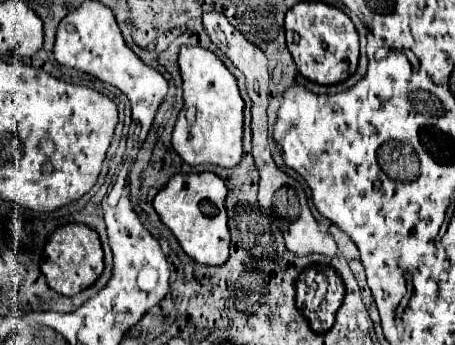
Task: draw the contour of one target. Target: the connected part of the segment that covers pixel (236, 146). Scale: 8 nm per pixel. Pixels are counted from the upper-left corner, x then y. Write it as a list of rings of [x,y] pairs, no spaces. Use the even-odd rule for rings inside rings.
[[[180,47],[178,67],[182,75],[184,107],[172,133],[176,153],[188,165],[212,163],[218,167],[234,167],[242,159],[242,123],[244,101],[240,97],[234,75],[210,51],[202,47]]]

